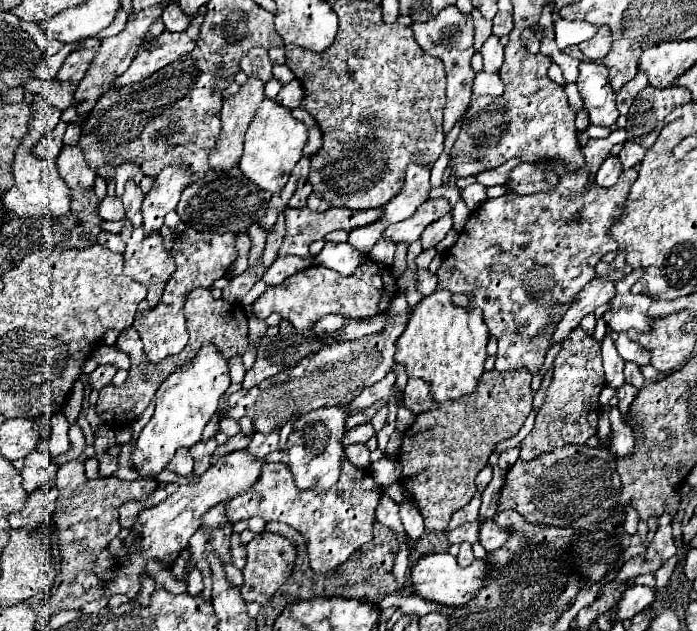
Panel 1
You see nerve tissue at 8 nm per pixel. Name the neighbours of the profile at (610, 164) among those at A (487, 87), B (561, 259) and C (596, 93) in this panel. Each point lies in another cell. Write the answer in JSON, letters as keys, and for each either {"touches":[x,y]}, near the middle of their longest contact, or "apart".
{"A":"apart","B":{"touches":[612,186]},"C":"apart"}

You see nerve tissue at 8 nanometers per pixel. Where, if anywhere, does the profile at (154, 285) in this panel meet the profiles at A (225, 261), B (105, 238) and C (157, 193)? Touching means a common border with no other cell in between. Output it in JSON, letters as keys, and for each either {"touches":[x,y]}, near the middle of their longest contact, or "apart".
{"A":{"touches":[165,283]},"B":{"touches":[124,242]},"C":{"touches":[148,233]}}

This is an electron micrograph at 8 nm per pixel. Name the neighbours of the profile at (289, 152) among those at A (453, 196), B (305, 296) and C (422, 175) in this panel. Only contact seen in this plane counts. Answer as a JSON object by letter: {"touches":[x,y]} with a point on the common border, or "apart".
{"A":"apart","B":"apart","C":"apart"}

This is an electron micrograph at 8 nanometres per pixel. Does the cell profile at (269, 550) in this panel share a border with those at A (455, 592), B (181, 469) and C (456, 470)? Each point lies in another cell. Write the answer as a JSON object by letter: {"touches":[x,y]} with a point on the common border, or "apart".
{"A":"apart","B":"apart","C":"apart"}

